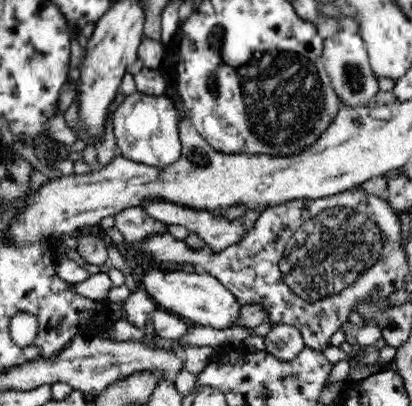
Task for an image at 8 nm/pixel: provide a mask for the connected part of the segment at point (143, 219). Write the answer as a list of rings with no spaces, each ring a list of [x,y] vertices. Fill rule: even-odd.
[[[128,209],[114,213],[116,227],[122,233],[125,243],[144,243],[154,233],[169,233],[168,226],[160,220],[155,220],[148,212],[140,209]]]

